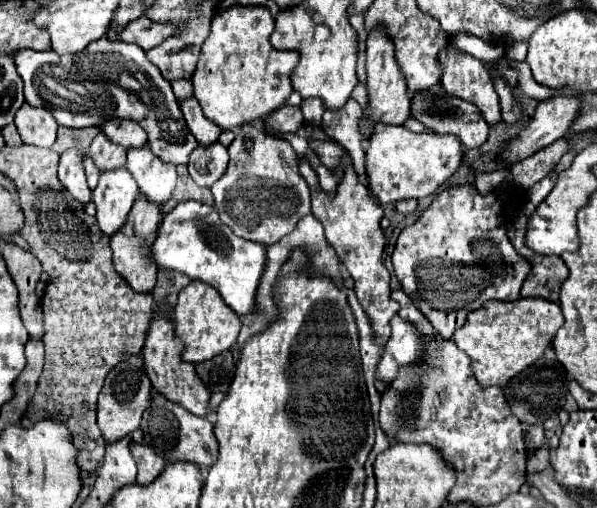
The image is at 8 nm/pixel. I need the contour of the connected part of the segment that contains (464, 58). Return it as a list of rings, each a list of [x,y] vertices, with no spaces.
[[[452,41],[448,43],[446,49],[442,49],[438,53],[438,61],[440,61],[440,67],[442,67],[444,89],[454,97],[460,97],[464,101],[474,103],[480,109],[482,117],[486,119],[486,123],[490,127],[500,123],[500,103],[498,103],[498,95],[494,91],[494,83],[492,83],[492,75],[490,75],[488,67],[482,61],[478,61],[476,57],[472,57],[468,53],[460,53],[458,49],[454,49]]]

